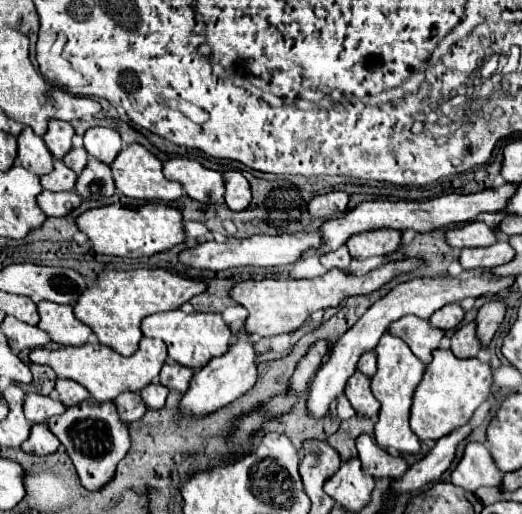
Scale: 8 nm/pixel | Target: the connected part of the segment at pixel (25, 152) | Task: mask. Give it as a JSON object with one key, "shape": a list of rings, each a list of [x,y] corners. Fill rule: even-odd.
{"shape":[[[24,127],[24,131],[18,135],[18,161],[24,169],[36,175],[50,173],[54,163],[42,137],[38,137],[30,127]]]}

